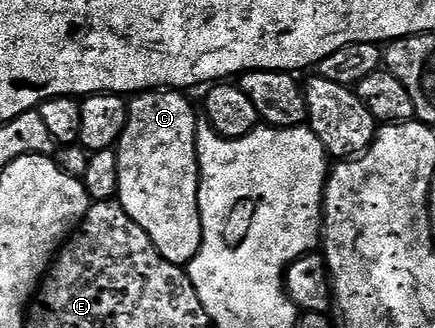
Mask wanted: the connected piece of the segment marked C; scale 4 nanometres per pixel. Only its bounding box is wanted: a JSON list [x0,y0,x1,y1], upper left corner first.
[115,89,202,265]

